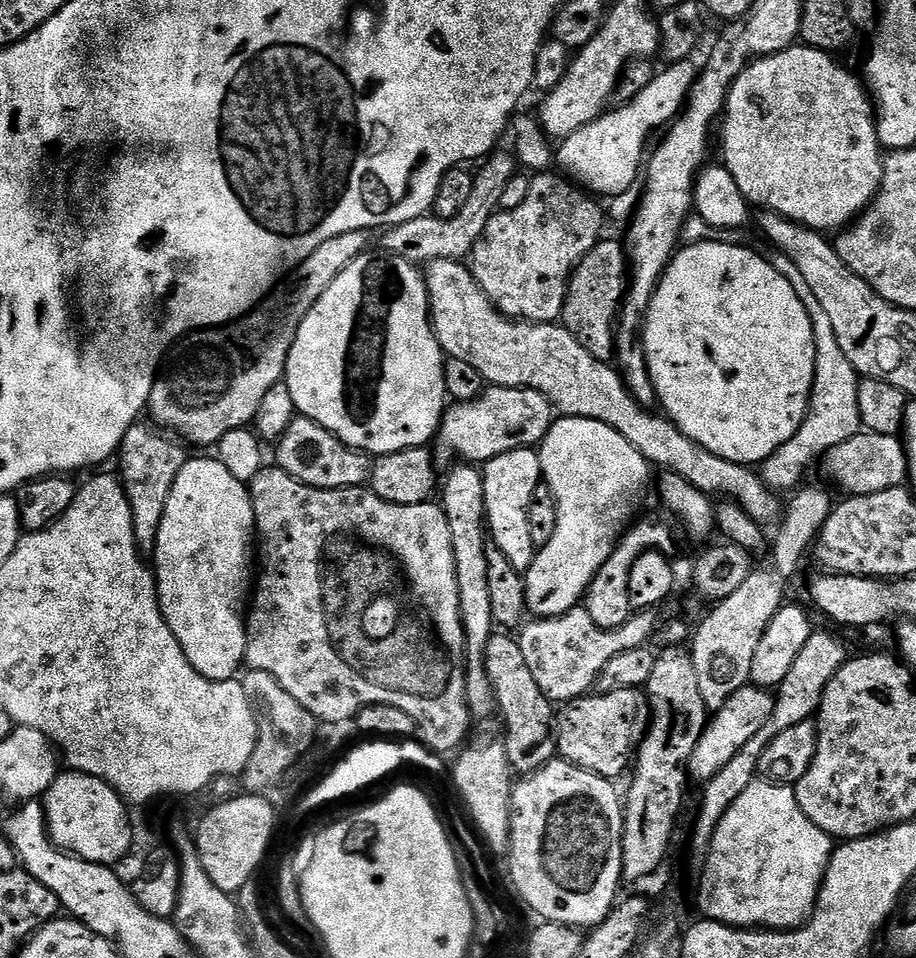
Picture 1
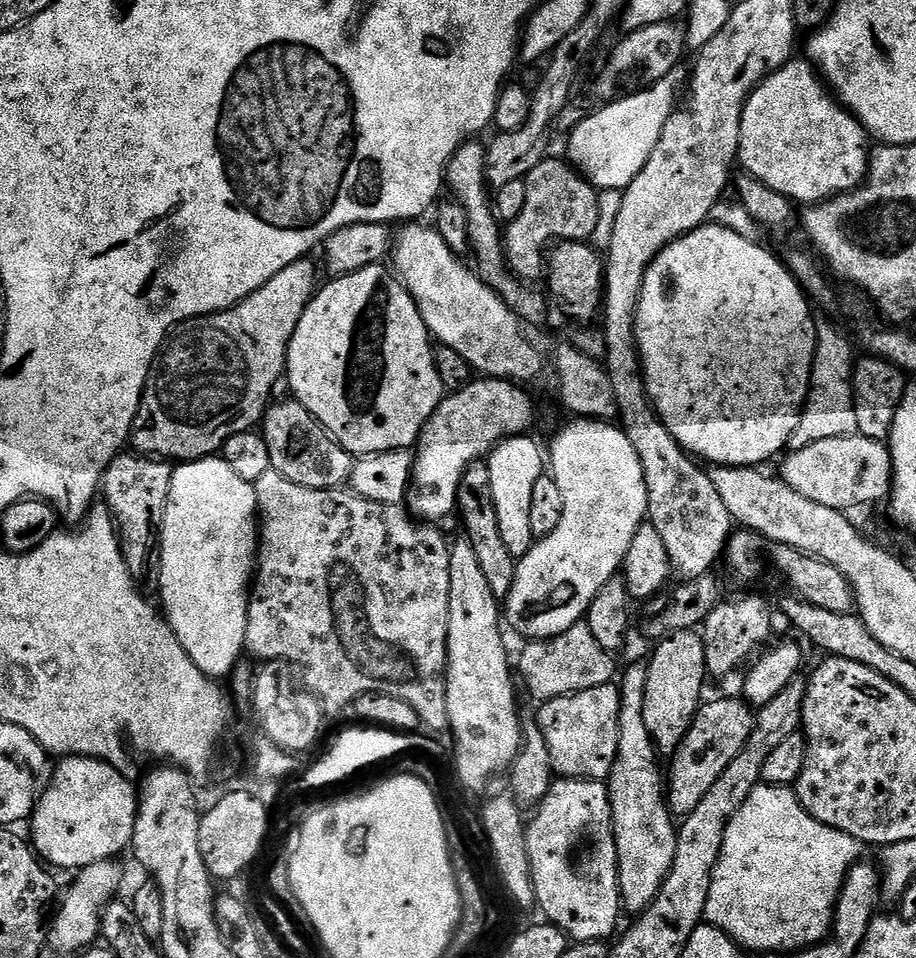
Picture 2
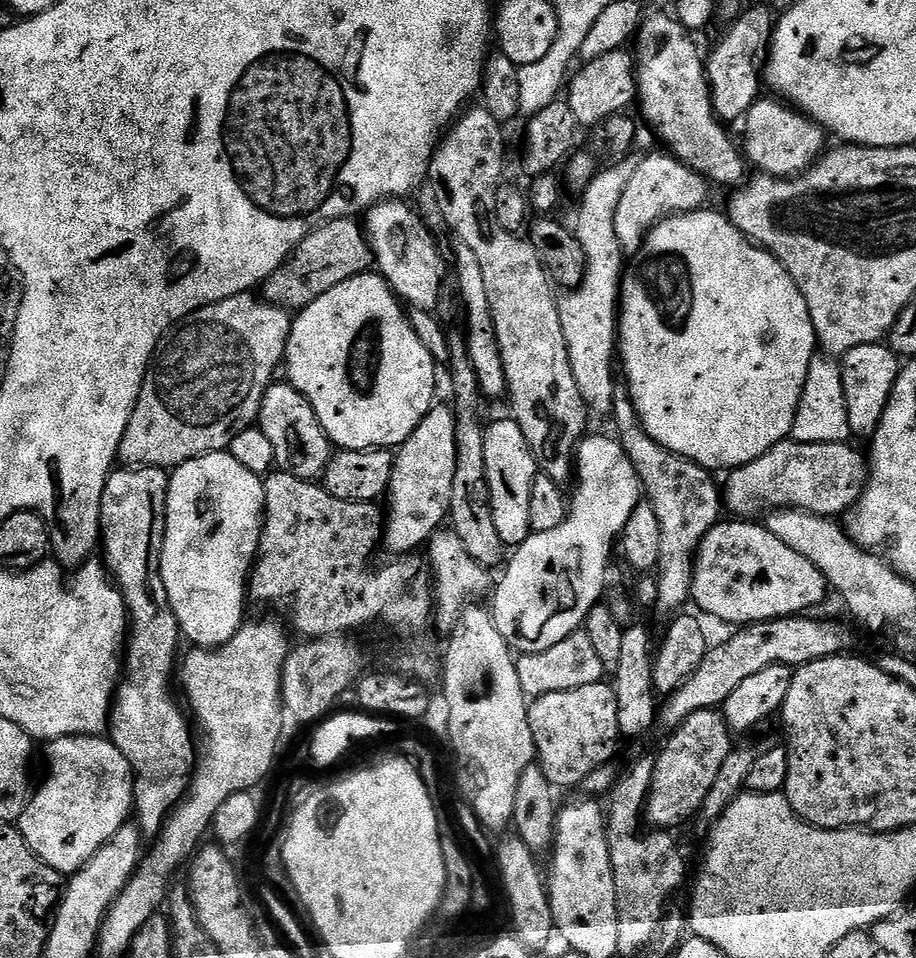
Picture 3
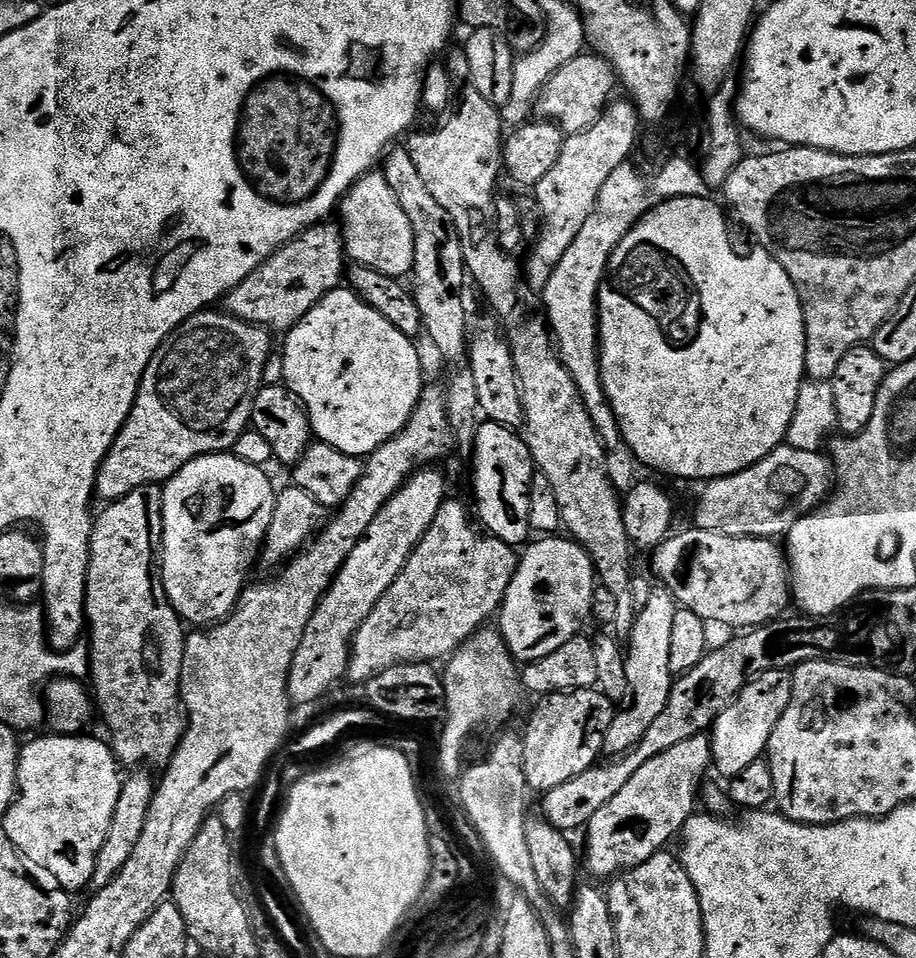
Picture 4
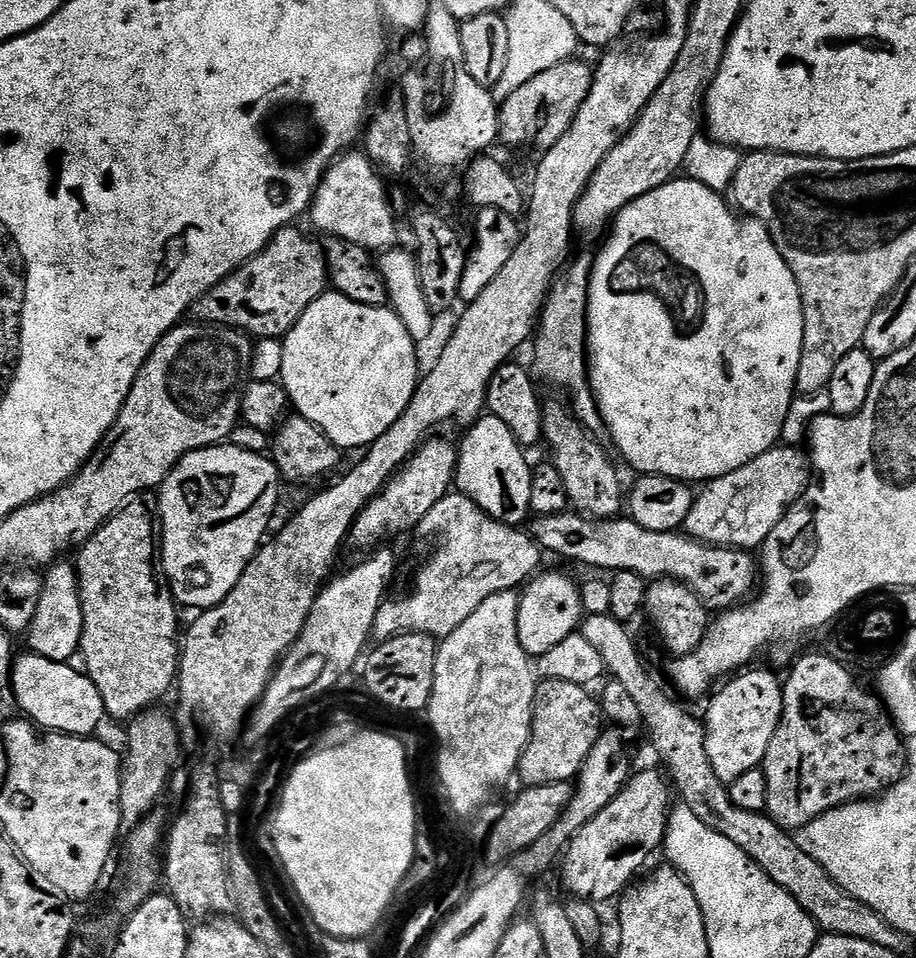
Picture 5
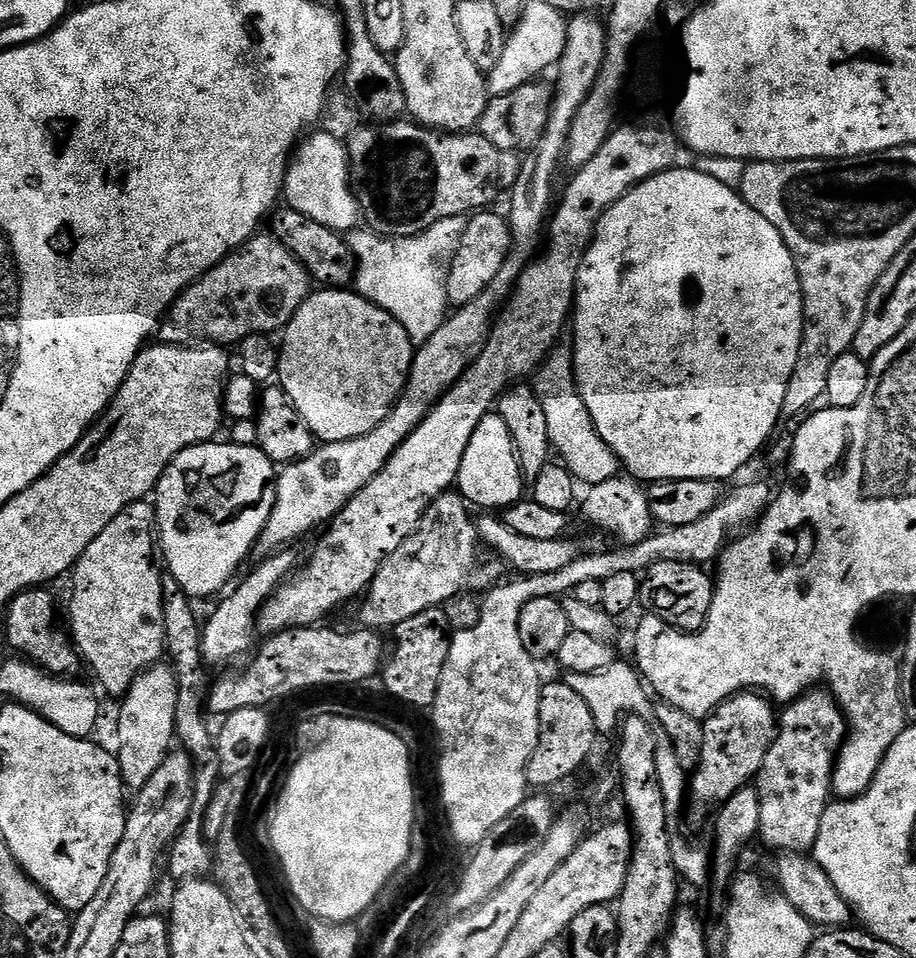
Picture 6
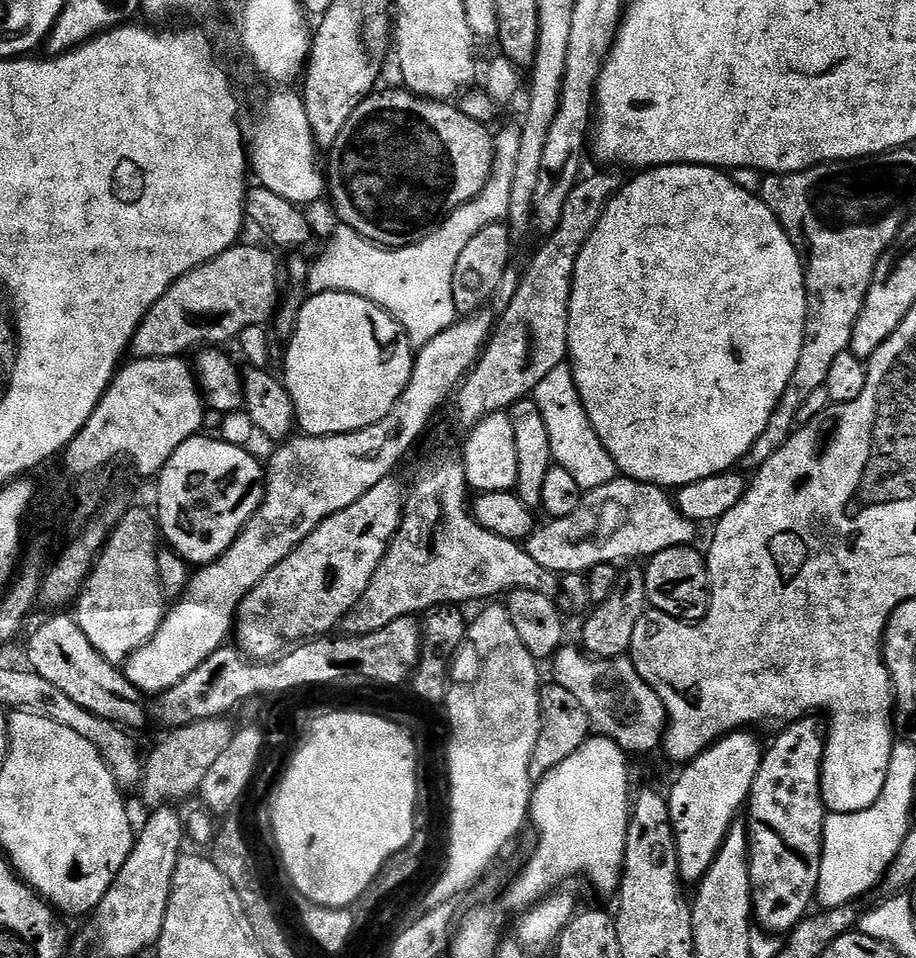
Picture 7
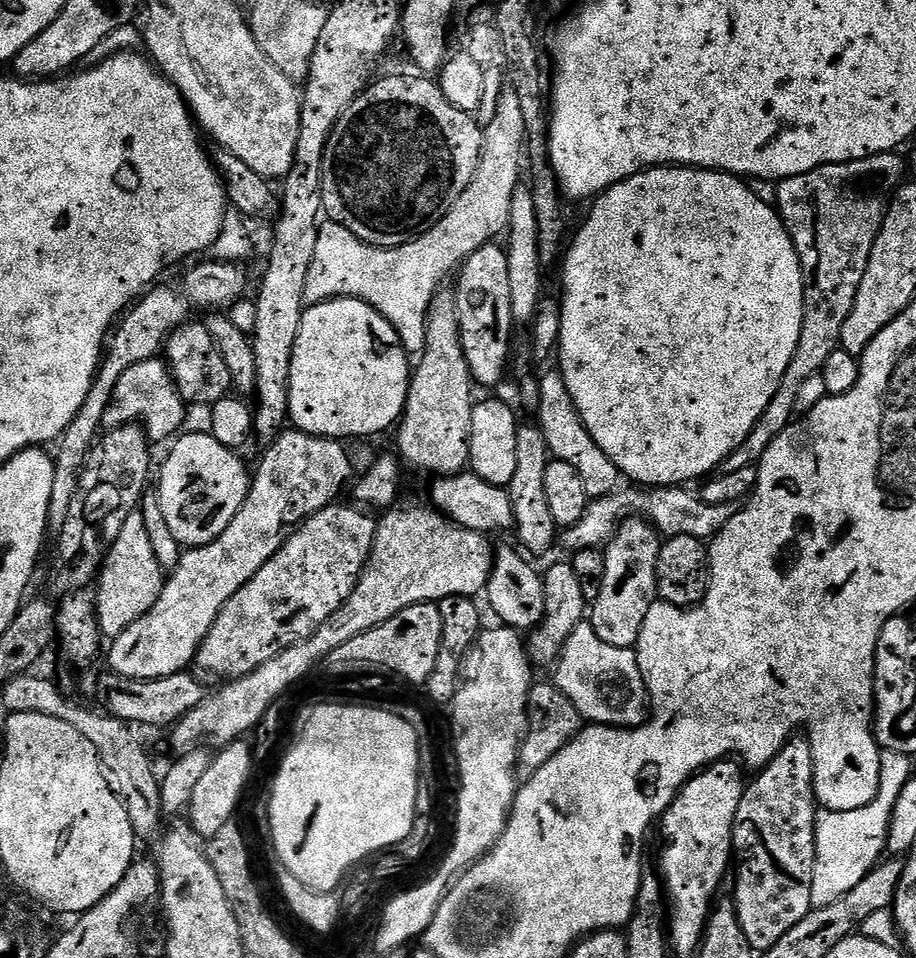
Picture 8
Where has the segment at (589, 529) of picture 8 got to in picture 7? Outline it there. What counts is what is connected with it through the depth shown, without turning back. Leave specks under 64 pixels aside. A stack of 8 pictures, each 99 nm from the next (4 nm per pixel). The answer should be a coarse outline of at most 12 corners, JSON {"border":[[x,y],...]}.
{"border":[[617,478],[528,537],[538,566],[691,545],[697,525],[660,485]]}

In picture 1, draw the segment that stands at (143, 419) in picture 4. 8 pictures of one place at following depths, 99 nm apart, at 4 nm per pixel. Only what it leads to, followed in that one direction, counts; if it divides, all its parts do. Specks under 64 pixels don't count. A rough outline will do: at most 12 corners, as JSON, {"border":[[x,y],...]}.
{"border":[[368,232],[169,351],[147,411],[185,445],[247,429]]}

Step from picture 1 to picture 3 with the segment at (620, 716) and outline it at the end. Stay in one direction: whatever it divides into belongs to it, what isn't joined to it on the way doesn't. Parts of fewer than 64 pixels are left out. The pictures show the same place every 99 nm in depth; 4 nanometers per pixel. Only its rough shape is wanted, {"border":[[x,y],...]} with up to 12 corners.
{"border":[[608,682],[535,697],[540,769],[579,789],[622,743]]}

